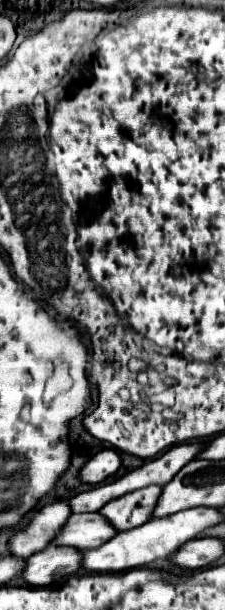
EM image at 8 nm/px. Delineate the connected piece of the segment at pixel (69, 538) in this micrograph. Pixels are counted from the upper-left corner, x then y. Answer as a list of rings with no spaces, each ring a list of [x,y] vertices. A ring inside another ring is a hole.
[[[73,513],[49,545],[75,547],[79,551],[85,551],[99,547],[103,541],[109,541],[115,533],[117,531],[99,513]]]

